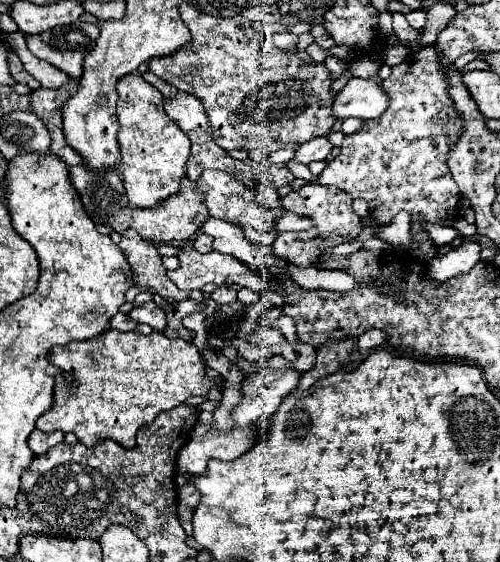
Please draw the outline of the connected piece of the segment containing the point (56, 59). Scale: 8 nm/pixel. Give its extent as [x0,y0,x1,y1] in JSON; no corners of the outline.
[26,22,98,80]

